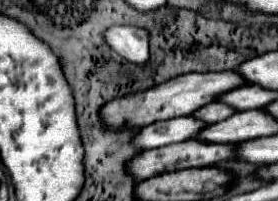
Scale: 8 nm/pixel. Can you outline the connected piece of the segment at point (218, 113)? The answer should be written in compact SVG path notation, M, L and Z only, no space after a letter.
M213 101L213 103L207 103L203 105L201 109L197 109L191 117L193 119L201 119L203 123L217 123L217 121L223 121L227 117L231 117L235 113L233 107L225 105L225 103L219 103L219 101Z

